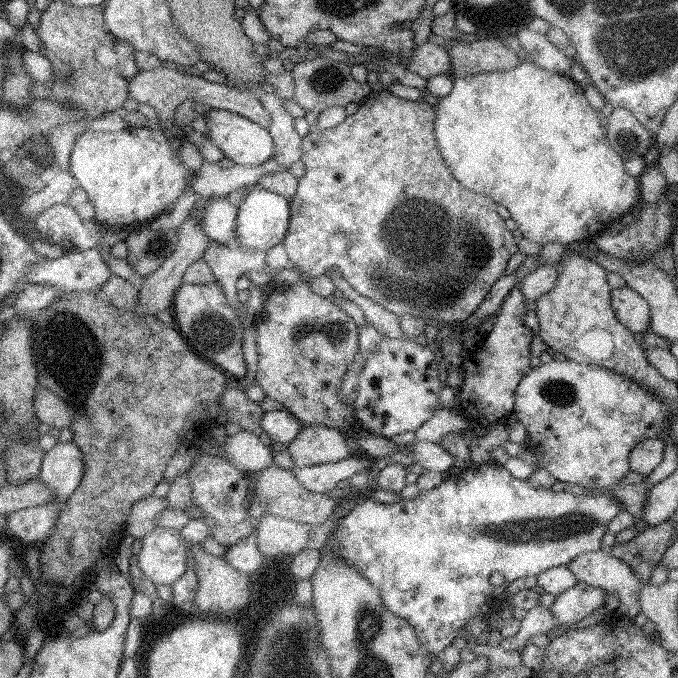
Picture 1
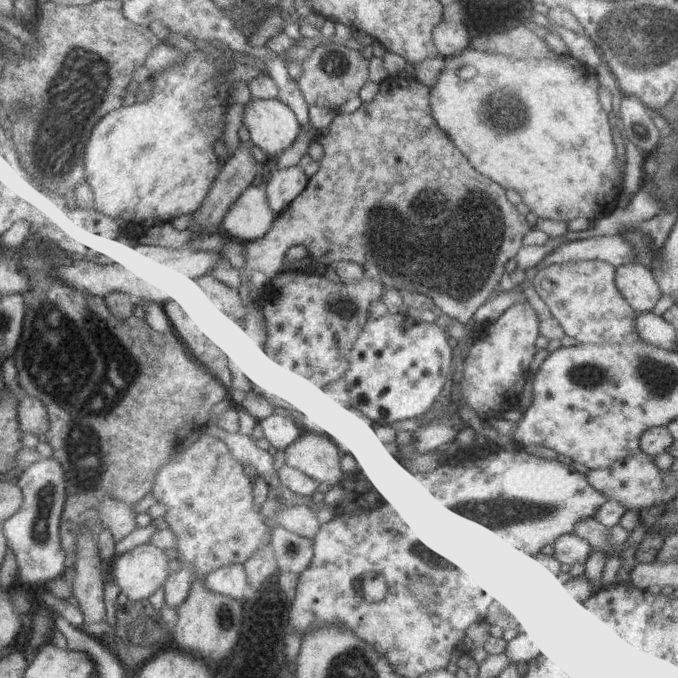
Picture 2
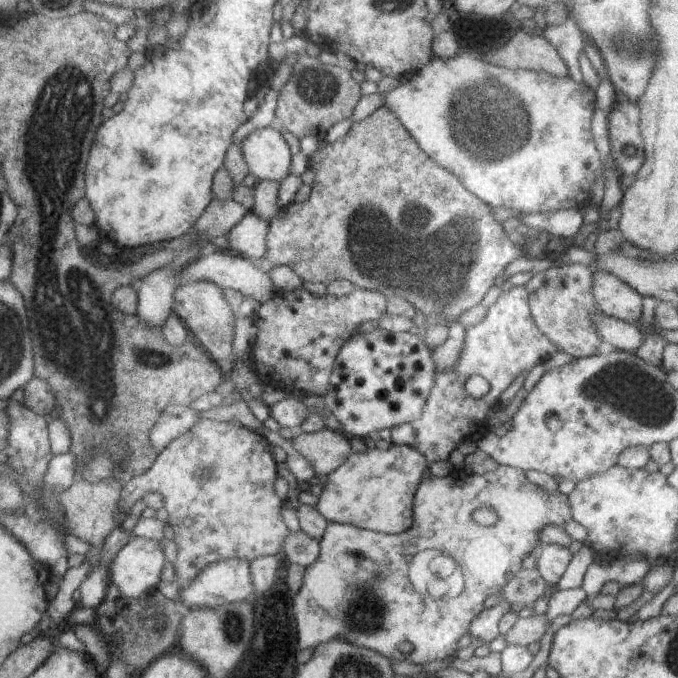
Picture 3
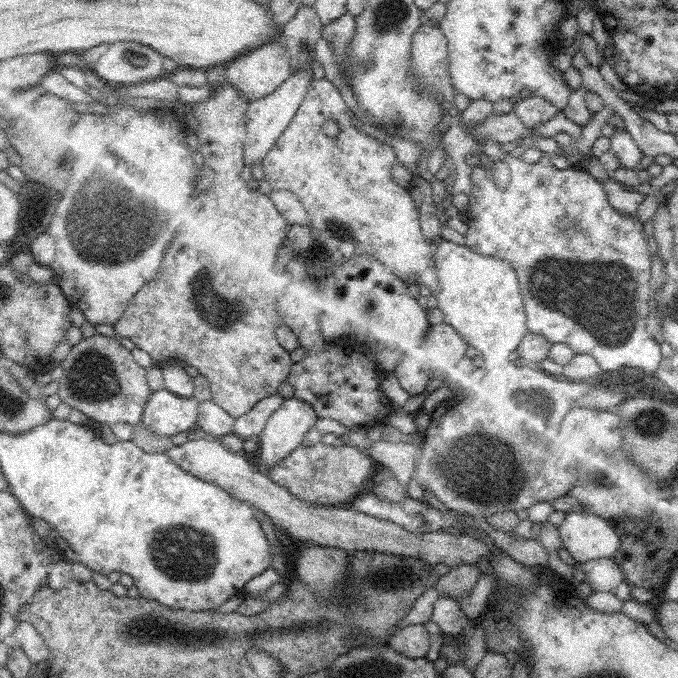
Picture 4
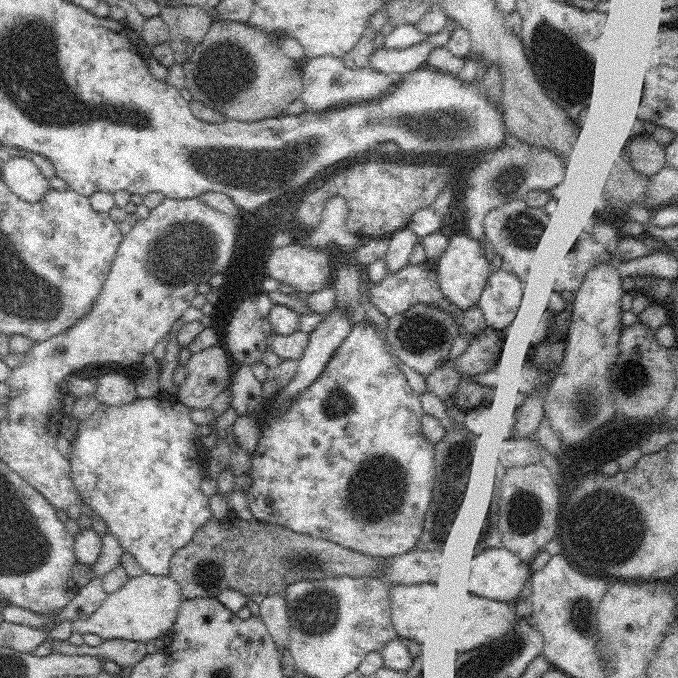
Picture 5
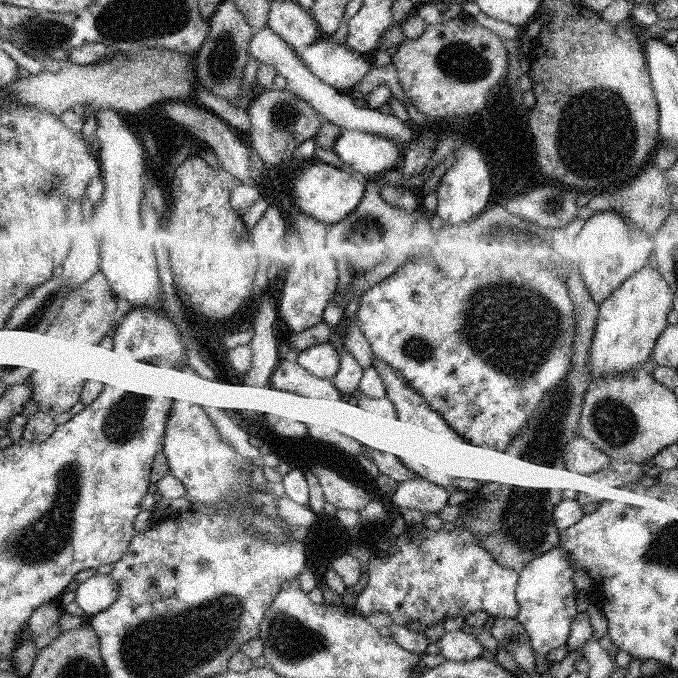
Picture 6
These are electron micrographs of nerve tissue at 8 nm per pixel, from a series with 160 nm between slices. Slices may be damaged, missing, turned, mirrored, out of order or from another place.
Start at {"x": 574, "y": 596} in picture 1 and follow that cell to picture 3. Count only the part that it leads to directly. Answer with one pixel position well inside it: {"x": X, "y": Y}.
{"x": 530, "y": 630}

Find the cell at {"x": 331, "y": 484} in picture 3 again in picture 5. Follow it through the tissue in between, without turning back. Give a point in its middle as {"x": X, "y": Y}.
{"x": 153, "y": 277}

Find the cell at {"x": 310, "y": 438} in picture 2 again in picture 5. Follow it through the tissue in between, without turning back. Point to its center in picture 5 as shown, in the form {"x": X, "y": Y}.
{"x": 207, "y": 369}

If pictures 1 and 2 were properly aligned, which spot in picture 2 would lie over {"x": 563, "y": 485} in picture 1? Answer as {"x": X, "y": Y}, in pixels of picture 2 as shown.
{"x": 577, "y": 466}

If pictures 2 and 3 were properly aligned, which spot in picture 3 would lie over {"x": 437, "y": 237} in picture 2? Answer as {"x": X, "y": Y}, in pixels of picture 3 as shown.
{"x": 422, "y": 257}

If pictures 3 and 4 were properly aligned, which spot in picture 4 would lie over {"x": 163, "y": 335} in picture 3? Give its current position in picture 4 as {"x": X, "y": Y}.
{"x": 350, "y": 518}

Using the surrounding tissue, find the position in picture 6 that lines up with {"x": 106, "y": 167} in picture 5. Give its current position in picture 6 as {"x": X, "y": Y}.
{"x": 115, "y": 513}

